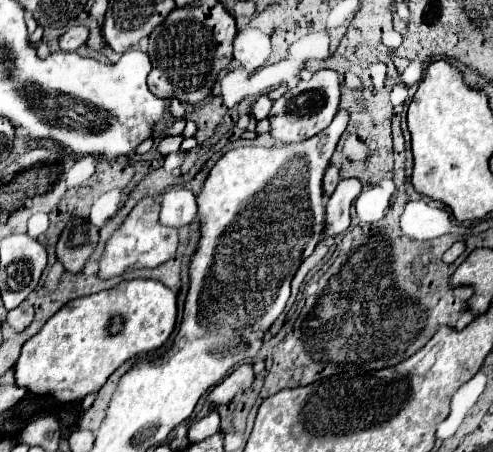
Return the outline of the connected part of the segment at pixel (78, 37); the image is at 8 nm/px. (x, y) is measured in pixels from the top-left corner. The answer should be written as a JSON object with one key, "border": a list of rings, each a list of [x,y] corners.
{"border":[[[75,26],[75,28],[69,28],[61,38],[59,38],[59,48],[65,50],[65,52],[73,52],[77,50],[79,46],[85,44],[89,36],[89,30],[85,26]]]}

